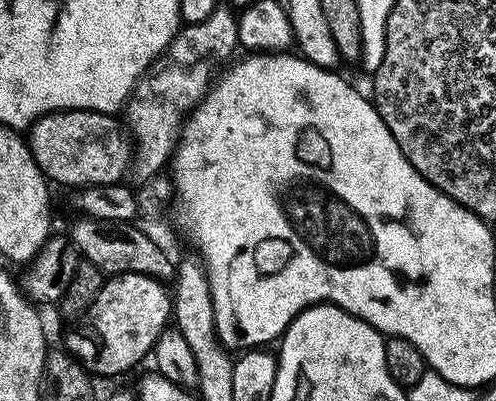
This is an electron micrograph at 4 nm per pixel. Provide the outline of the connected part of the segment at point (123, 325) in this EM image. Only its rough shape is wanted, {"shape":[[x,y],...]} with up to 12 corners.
{"shape":[[116,274],[64,349],[91,375],[122,374],[154,349],[172,294]]}

